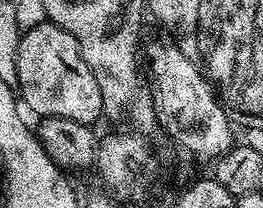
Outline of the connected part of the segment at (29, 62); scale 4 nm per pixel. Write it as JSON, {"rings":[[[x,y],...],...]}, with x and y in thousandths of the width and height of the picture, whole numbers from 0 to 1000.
{"rings":[[[186,96],[99,154],[80,154],[61,250],[68,466],[110,505],[141,567],[217,558],[285,591],[361,606],[392,548],[388,452],[354,346],[327,322],[300,216],[262,154]]]}

